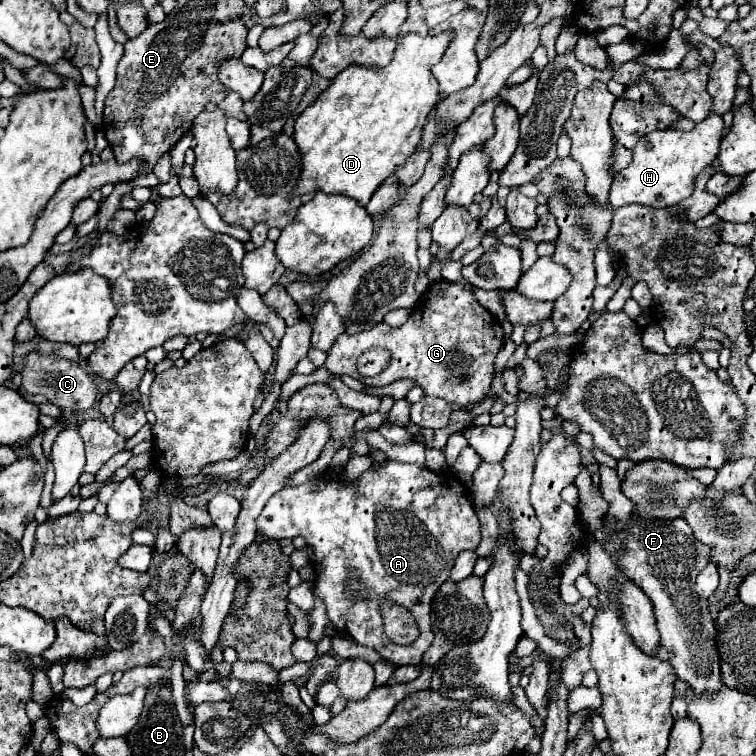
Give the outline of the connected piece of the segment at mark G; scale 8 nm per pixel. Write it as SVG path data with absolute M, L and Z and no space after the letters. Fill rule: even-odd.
M439 280L435 284L429 284L429 288L421 294L419 304L415 304L409 320L401 328L391 328L381 322L375 328L363 330L353 336L341 334L329 350L323 366L335 376L347 374L367 386L385 386L399 378L411 378L427 392L427 396L437 396L451 404L467 406L471 402L483 400L491 392L491 382L495 374L493 360L503 344L503 328L493 318L493 314L477 302L473 286L469 282L451 284ZM369 346L381 346L391 350L393 360L389 368L379 376L357 376L355 360Z

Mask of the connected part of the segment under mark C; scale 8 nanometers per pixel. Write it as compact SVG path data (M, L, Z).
M31 352L27 356L25 368L21 370L23 390L27 394L43 394L49 402L59 406L61 410L87 410L97 400L97 384L95 380L73 360L61 360L55 356L39 356Z

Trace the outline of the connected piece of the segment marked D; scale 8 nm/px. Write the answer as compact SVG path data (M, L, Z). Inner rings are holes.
M407 34L401 40L397 40L397 50L389 66L367 68L355 64L345 68L319 96L319 100L309 108L309 112L301 114L295 120L293 140L301 152L301 176L291 196L301 196L307 192L345 194L355 198L361 206L365 206L371 200L373 192L389 176L393 176L393 172L399 166L405 164L407 156L411 156L415 146L419 144L421 130L427 124L429 114L435 110L439 96L437 80L433 78L431 68L441 60L447 44L449 38L445 34Z

